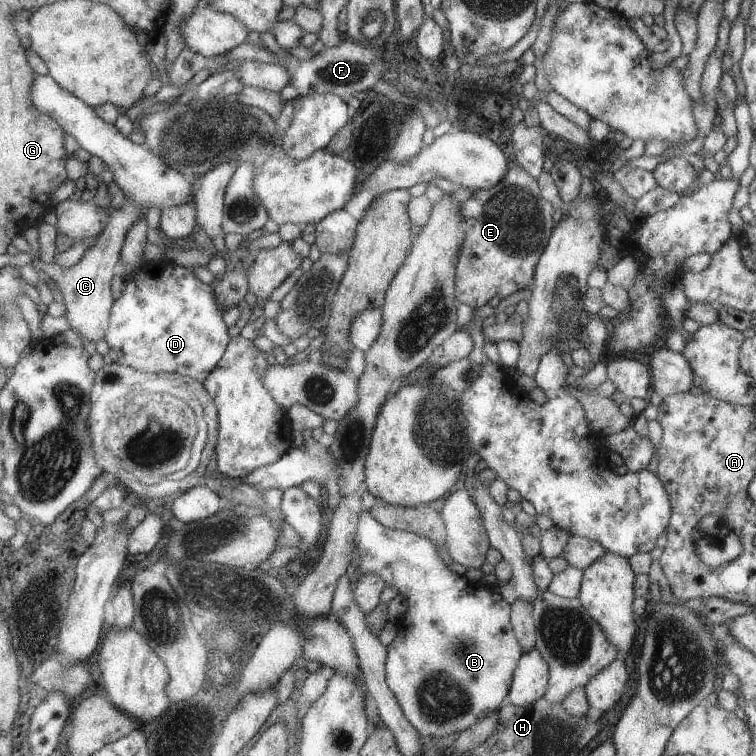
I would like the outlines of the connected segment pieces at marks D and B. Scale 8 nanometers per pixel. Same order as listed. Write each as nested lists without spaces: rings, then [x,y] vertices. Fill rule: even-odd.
[[[157,262],[155,268],[137,268],[125,278],[126,286],[110,308],[105,342],[109,345],[108,355],[113,363],[133,368],[141,373],[175,373],[202,383],[219,362],[230,336],[217,310],[215,298],[209,285],[193,276],[189,267]]]
[[[359,512],[356,528],[355,548],[357,548],[357,552],[359,552],[360,576],[363,576],[363,574],[375,574],[375,576],[377,576],[377,574],[379,574],[379,578],[383,580],[385,585],[391,586],[391,588],[394,587],[398,594],[405,596],[405,600],[407,600],[407,609],[405,614],[403,614],[403,618],[393,622],[396,626],[396,635],[385,647],[385,665],[383,666],[385,682],[396,698],[397,704],[401,707],[403,716],[405,716],[407,722],[409,722],[420,736],[430,736],[433,741],[437,741],[439,739],[445,739],[449,734],[455,734],[455,732],[461,732],[469,728],[469,726],[471,726],[473,722],[477,722],[479,718],[483,718],[483,716],[487,716],[487,714],[498,710],[501,701],[503,701],[508,694],[511,676],[515,670],[517,660],[519,660],[522,654],[521,646],[519,646],[513,634],[510,623],[510,604],[499,595],[497,590],[489,590],[489,587],[483,588],[483,586],[473,584],[463,575],[459,576],[453,574],[441,558],[439,558],[435,544],[428,538],[423,538],[423,536],[417,536],[417,534],[413,533],[389,530],[381,526],[369,512]]]

